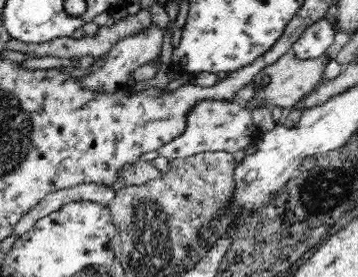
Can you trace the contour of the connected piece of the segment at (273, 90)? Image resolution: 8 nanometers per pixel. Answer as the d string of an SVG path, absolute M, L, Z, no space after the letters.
M294 51L283 55L277 63L273 63L271 67L265 67L263 71L259 72L254 79L255 90L254 98L259 100L261 104L257 107L267 107L273 109L279 107L285 109L286 107L295 108L299 106L304 98L315 89L315 85L323 81L326 66L328 65L328 57L319 57L319 59L309 59L309 61L300 61L294 55Z

